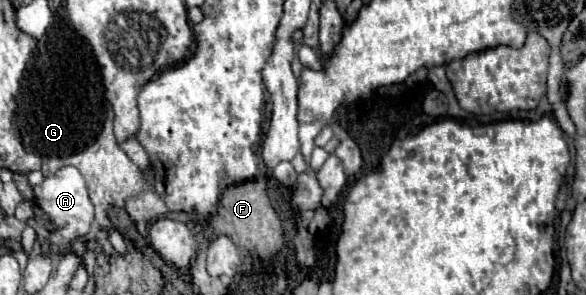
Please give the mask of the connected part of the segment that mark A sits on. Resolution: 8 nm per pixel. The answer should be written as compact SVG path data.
M62 166L52 176L44 178L42 184L34 188L34 196L38 206L46 212L50 222L54 224L54 230L48 236L48 244L56 244L62 254L72 252L72 244L80 238L84 238L92 226L94 220L94 206L88 198L86 188L82 188L82 176L76 172L74 166Z

